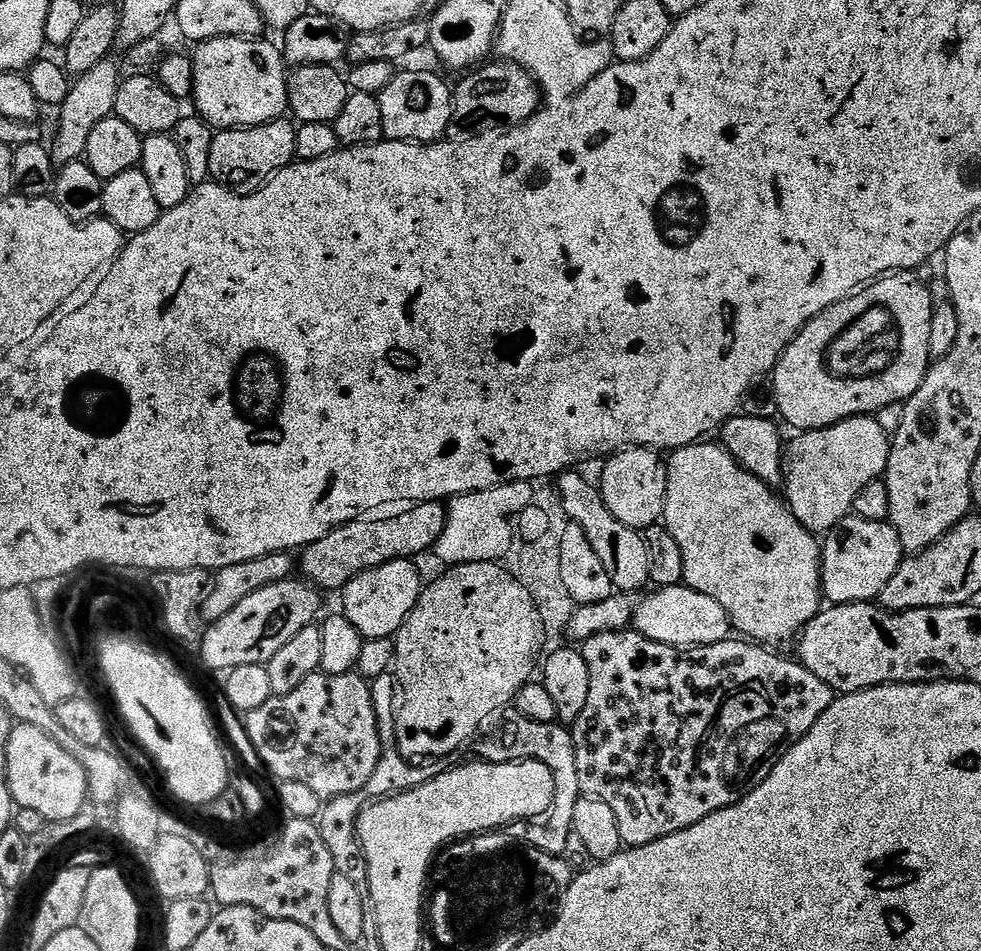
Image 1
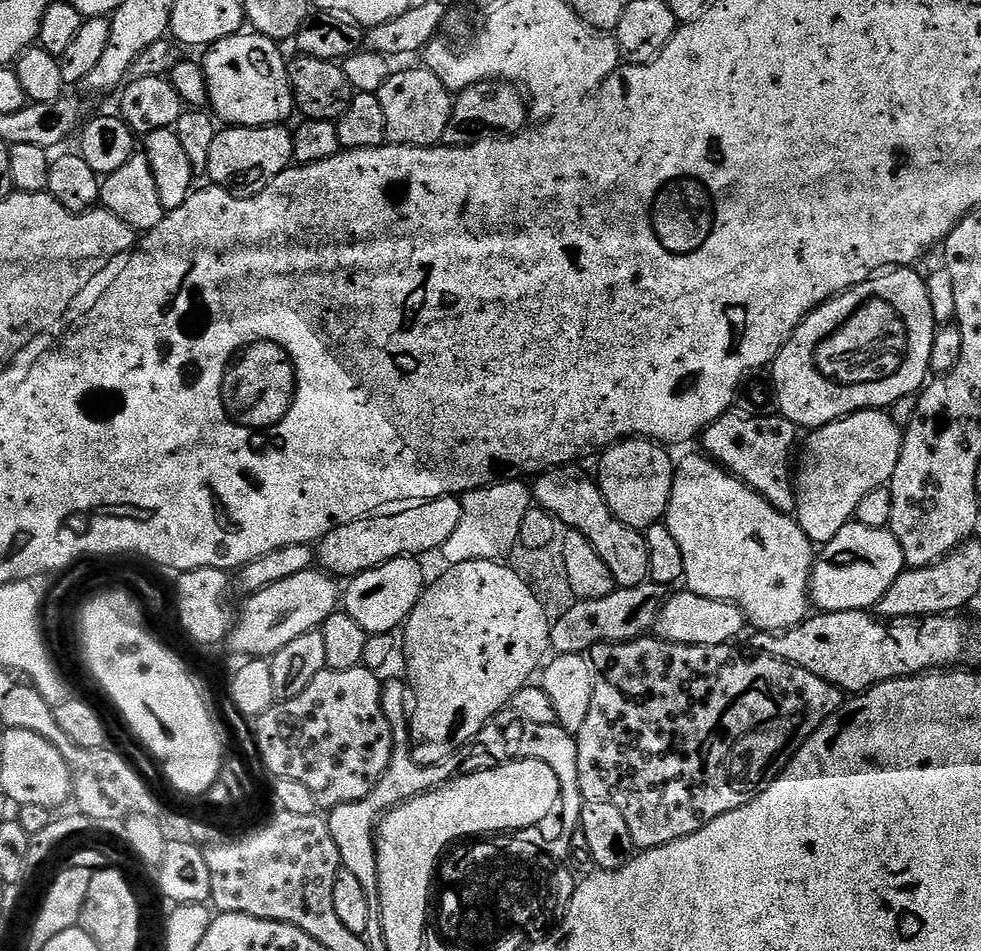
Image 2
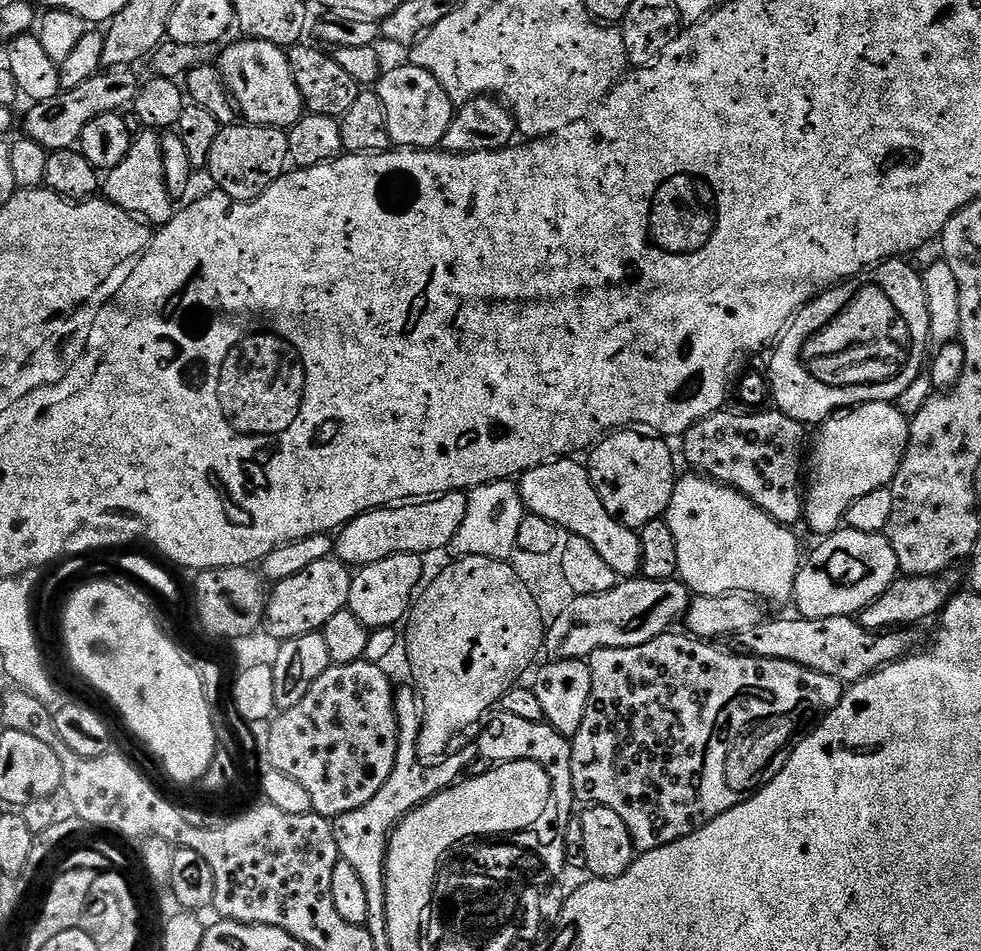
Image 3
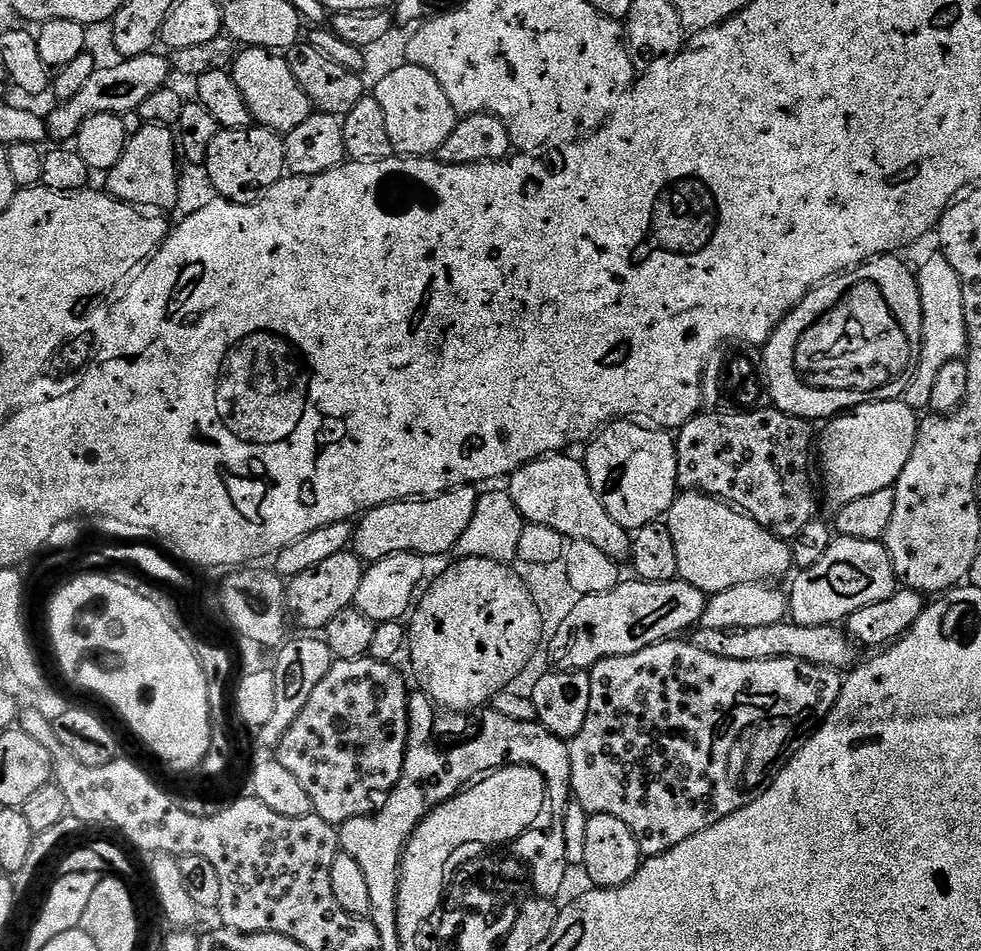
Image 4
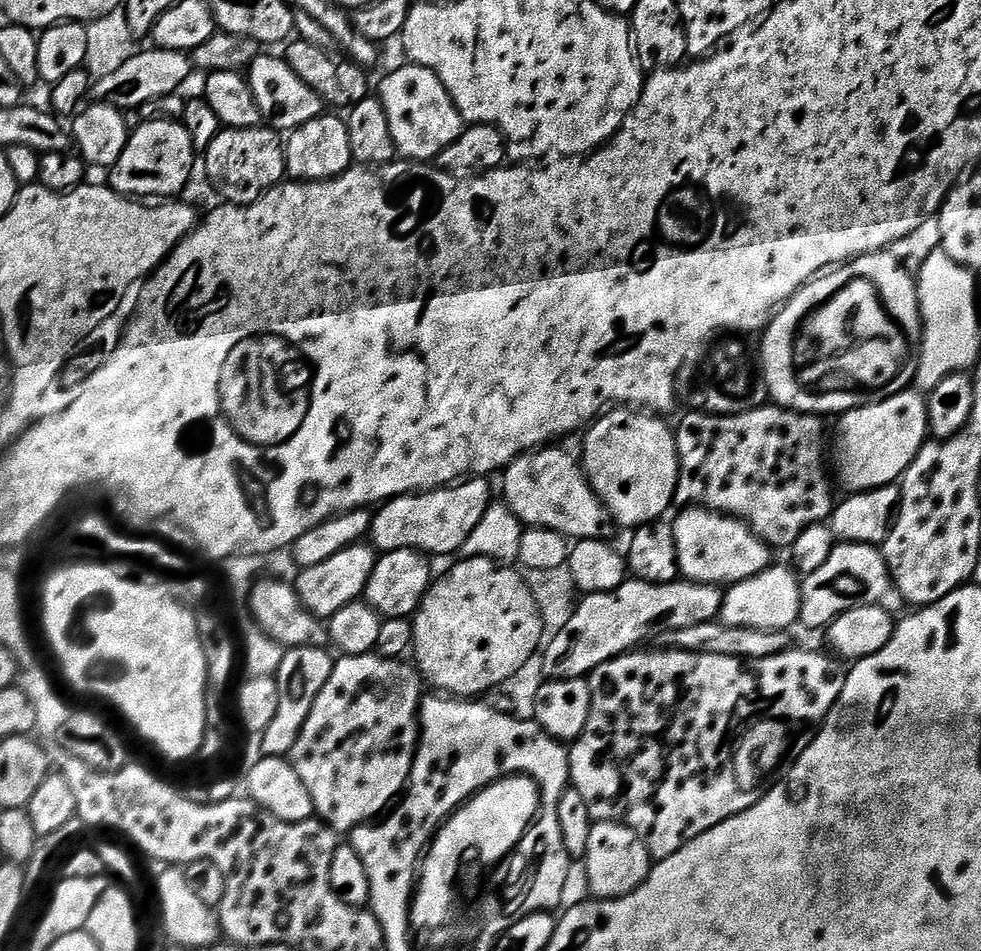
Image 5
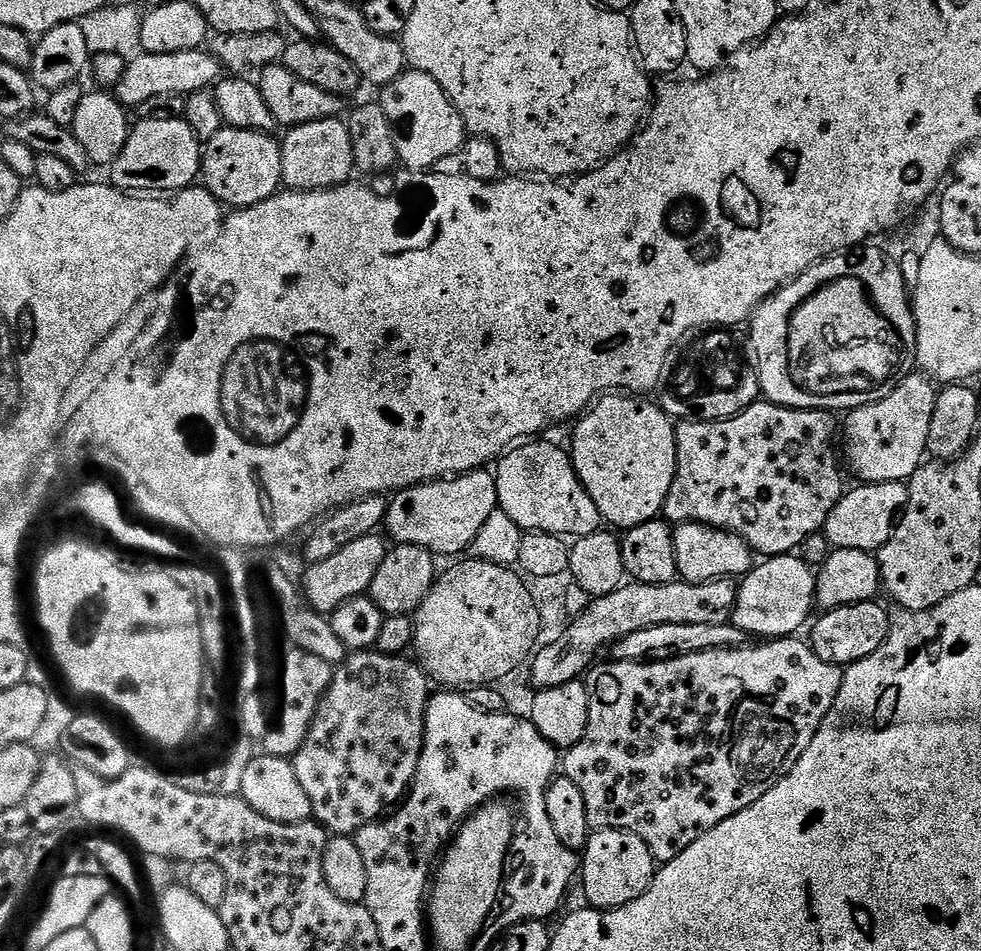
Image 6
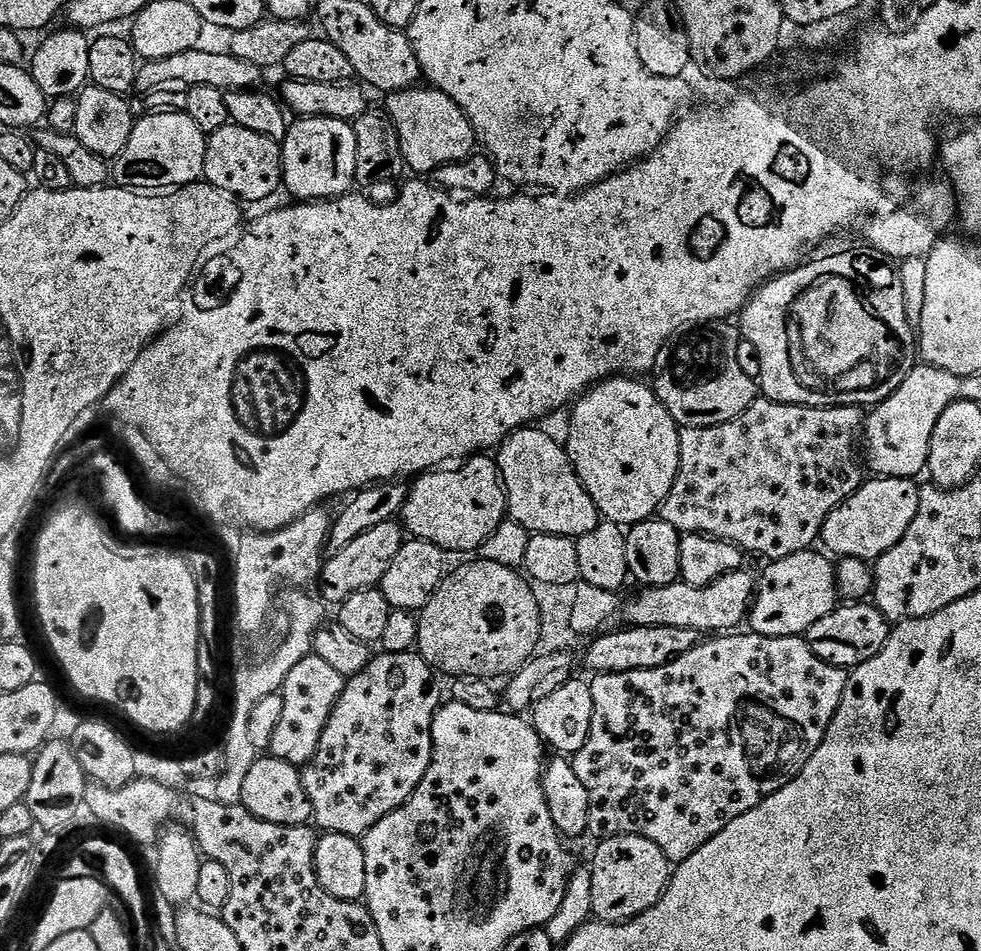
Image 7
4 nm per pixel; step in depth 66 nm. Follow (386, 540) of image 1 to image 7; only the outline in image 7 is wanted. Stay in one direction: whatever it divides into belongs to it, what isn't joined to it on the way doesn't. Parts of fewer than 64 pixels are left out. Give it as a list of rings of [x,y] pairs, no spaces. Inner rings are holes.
[[[491,455],[469,456],[459,466],[425,472],[415,477],[413,484],[416,485],[408,488],[404,503],[403,527],[409,537],[429,540],[445,554],[479,553],[486,538],[490,538],[508,516],[508,496],[504,492],[500,470]]]

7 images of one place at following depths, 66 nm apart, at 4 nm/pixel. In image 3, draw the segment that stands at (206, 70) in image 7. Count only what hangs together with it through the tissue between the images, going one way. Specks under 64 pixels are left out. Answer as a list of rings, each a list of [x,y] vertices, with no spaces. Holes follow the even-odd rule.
[[[131,67],[108,68],[92,76],[82,86],[74,86],[74,90],[61,90],[53,100],[29,107],[28,117],[24,120],[23,135],[29,140],[38,142],[49,152],[76,148],[80,142],[82,130],[86,130],[86,122],[94,122],[102,114],[120,112],[135,101],[140,90],[141,77],[136,77]]]

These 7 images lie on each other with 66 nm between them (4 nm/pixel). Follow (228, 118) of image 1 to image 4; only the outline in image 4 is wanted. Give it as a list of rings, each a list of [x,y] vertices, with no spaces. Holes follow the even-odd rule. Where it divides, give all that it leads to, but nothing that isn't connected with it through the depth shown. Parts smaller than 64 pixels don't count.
[[[245,47],[233,60],[230,71],[257,125],[287,134],[302,126],[302,122],[312,116],[314,109],[310,98],[306,90],[298,86],[298,78],[290,74],[290,66],[283,55],[266,48]]]

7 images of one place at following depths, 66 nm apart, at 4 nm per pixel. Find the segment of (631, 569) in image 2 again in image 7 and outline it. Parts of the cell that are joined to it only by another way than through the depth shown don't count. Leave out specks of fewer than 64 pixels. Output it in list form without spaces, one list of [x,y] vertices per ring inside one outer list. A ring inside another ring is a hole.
[[[540,426],[516,429],[500,445],[494,459],[508,496],[508,516],[529,534],[579,538],[602,523],[600,512],[574,470],[567,447]]]

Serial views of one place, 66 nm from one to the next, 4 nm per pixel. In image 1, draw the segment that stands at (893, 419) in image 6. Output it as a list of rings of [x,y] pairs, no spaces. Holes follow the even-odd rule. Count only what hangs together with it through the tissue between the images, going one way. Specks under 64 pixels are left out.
[[[869,414],[867,416],[851,416],[849,420],[843,420],[837,424],[831,424],[825,428],[816,428],[813,432],[800,432],[797,435],[797,440],[787,445],[786,451],[783,453],[782,459],[784,461],[784,479],[782,481],[783,499],[786,501],[789,510],[794,514],[794,518],[798,518],[798,522],[802,522],[802,526],[813,534],[828,534],[840,520],[844,520],[850,516],[852,512],[852,503],[854,498],[858,498],[858,493],[870,486],[870,482],[881,479],[888,465],[888,459],[890,458],[890,446],[892,441],[890,439],[890,433],[886,430],[882,430],[882,426],[878,426],[875,415]]]

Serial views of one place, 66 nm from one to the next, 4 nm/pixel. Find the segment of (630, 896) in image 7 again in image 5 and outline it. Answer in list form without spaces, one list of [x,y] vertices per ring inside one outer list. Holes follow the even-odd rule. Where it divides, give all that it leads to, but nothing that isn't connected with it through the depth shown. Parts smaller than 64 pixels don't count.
[[[614,820],[593,823],[590,838],[586,838],[586,854],[582,861],[588,888],[597,900],[617,900],[642,886],[653,866],[652,855],[646,850],[642,838],[625,824]]]

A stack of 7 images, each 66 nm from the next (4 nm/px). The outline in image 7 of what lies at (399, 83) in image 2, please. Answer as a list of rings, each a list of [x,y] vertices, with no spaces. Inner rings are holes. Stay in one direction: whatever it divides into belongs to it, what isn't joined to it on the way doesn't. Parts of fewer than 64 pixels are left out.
[[[417,86],[387,93],[386,111],[396,127],[404,163],[416,174],[430,174],[436,168],[465,160],[477,151],[476,131],[464,111],[435,86]]]

